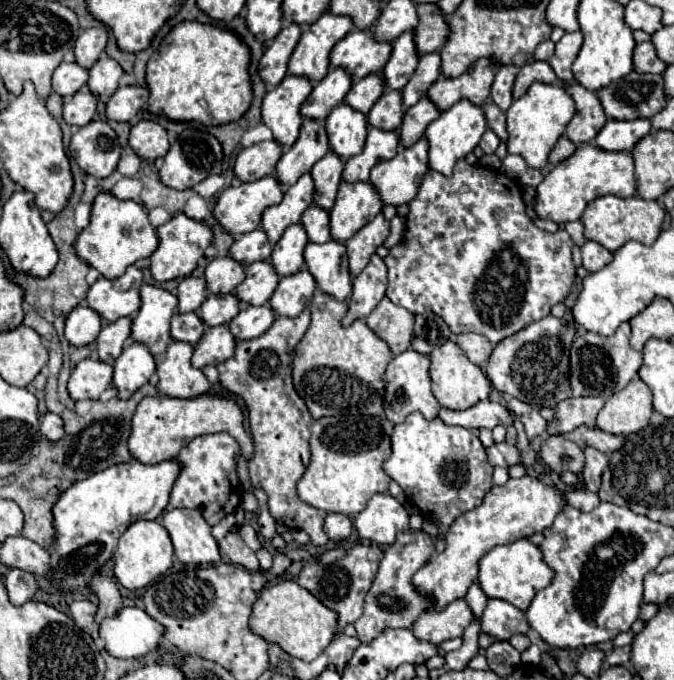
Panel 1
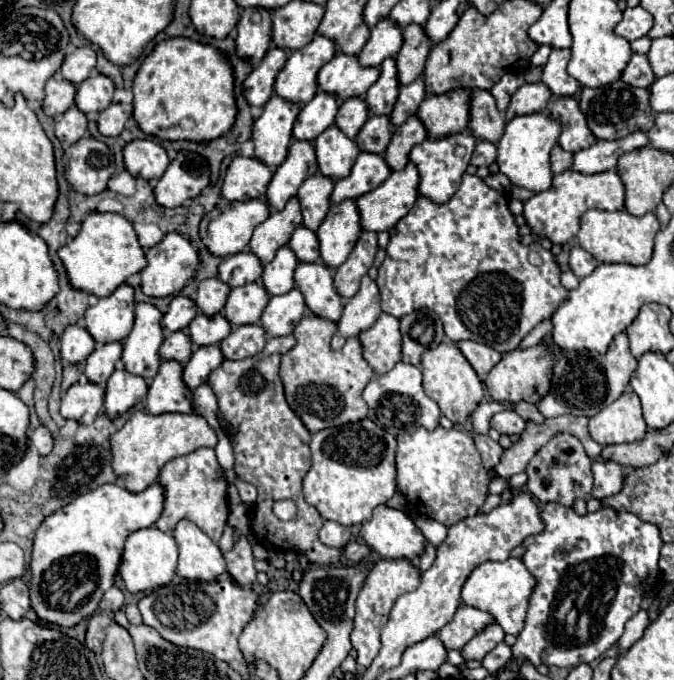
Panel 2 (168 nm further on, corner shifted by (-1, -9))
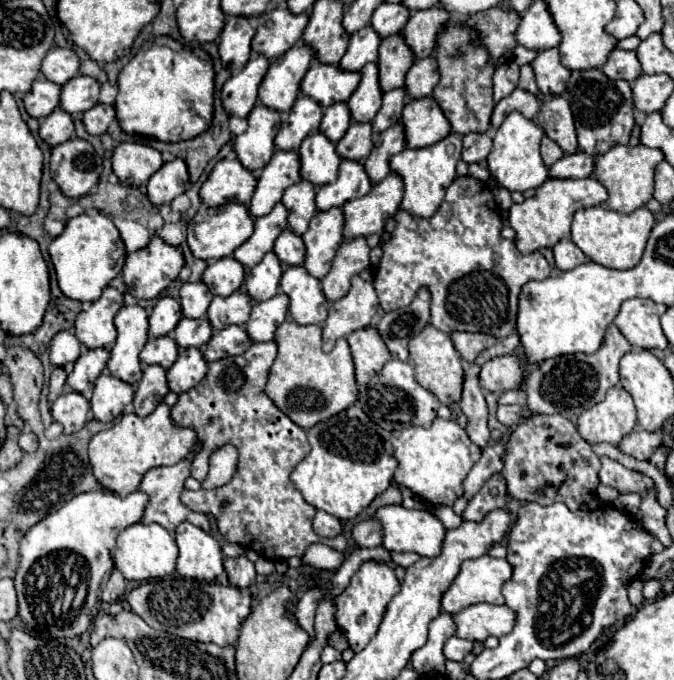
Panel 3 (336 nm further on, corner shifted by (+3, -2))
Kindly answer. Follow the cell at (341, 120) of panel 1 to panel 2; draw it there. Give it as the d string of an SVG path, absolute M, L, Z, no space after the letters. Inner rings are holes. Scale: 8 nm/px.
M336 125L328 127L314 139L314 151L318 159L318 169L324 177L344 179L350 175L352 163L360 153L356 143L348 139Z

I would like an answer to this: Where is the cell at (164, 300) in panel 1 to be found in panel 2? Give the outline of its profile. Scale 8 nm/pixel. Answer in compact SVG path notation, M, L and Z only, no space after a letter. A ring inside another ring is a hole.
M138 303L134 309L134 327L132 333L124 339L124 351L122 351L122 363L124 369L132 375L138 375L142 379L152 379L160 367L160 355L158 355L158 347L164 341L164 331L162 331L162 313L150 305L150 303Z

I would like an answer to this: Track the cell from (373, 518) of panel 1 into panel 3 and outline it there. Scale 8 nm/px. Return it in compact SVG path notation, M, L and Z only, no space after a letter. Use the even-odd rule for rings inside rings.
M382 506L382 508L378 508L372 514L372 518L376 522L380 522L380 528L382 528L382 546L388 552L416 552L420 556L436 558L440 554L440 550L442 550L442 540L444 540L446 528L430 512L408 510L404 506Z

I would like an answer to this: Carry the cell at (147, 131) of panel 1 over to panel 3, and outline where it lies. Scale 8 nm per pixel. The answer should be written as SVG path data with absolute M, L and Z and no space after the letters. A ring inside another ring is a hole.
M122 142L116 146L116 160L112 156L112 170L124 186L146 186L162 164L160 152L140 142Z

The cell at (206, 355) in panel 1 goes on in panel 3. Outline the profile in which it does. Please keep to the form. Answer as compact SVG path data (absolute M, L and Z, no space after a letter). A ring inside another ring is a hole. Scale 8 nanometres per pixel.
M182 348L178 360L168 368L168 386L172 392L182 394L196 386L208 372L208 362L200 348Z

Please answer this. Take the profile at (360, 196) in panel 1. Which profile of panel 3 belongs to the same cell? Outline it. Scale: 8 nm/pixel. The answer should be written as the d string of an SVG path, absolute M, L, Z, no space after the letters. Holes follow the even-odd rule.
M330 208L328 212L316 212L310 220L310 228L302 236L306 244L304 268L322 280L332 266L332 256L340 248L344 236L344 212L342 208Z

